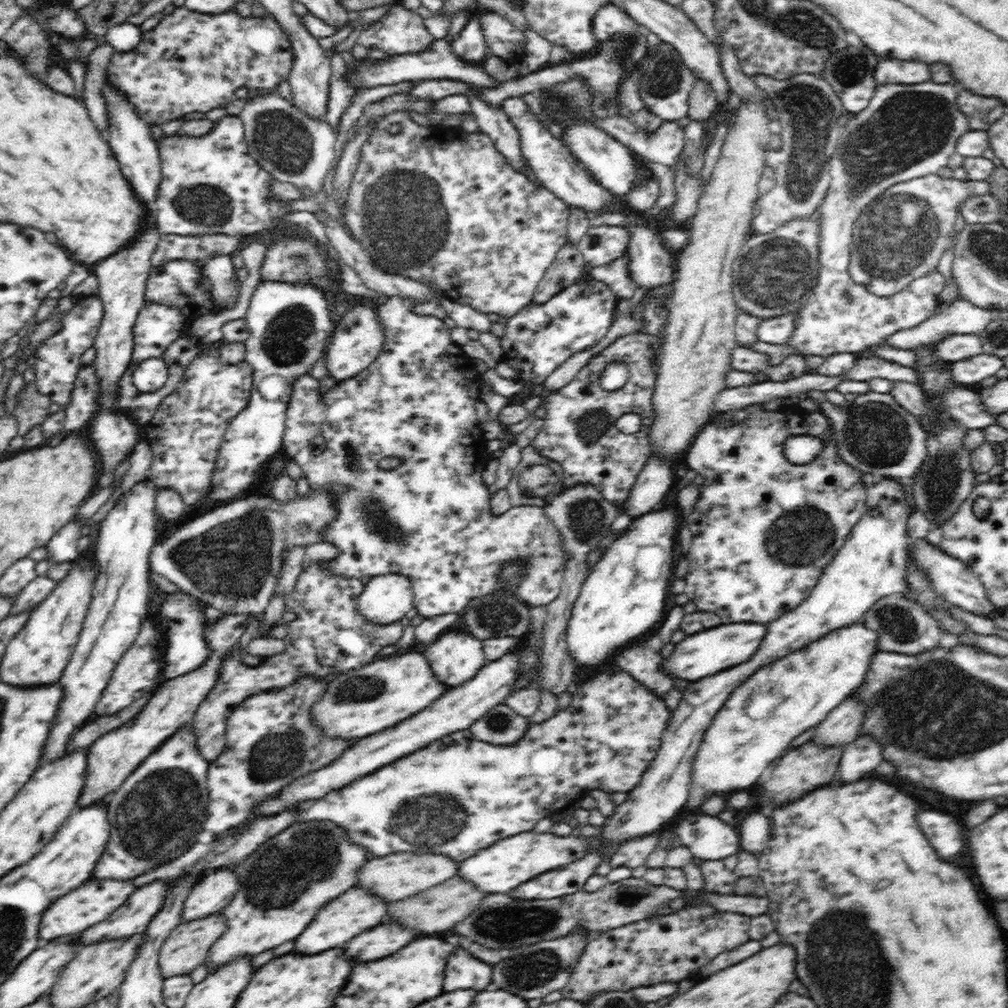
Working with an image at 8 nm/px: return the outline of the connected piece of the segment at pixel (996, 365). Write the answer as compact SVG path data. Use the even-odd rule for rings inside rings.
M984 352L979 355L962 359L952 364L952 376L962 386L976 384L988 376L994 376L1003 366L1003 360L996 355Z

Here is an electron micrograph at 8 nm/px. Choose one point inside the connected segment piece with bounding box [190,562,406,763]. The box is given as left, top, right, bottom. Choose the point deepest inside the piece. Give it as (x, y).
(329, 636)

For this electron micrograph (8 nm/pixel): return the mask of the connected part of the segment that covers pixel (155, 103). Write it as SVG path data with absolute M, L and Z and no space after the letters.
M185 5L176 7L155 28L144 32L140 44L134 50L115 52L110 61L107 69L108 85L121 92L150 127L180 119L190 112L206 113L212 108L225 108L235 98L234 91L240 87L248 90L271 88L275 92L281 81L289 81L294 62L290 37L269 13L264 18L242 18L234 10L218 15L201 14L185 8Z

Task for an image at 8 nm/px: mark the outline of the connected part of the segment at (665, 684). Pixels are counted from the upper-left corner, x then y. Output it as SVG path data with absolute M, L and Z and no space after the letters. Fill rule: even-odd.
M676 605L670 608L664 620L654 632L630 643L627 647L624 647L615 654L613 658L614 665L620 668L620 670L631 674L636 680L640 681L644 687L650 689L652 693L656 693L656 695L660 695L660 697L665 697L666 693L670 689L675 688L675 686L674 681L672 681L668 675L664 674L664 671L660 668L662 660L660 649L670 642L670 638L672 638L672 634L674 634L676 630L681 630L680 626L682 620L684 620L684 616L685 613L682 606Z

